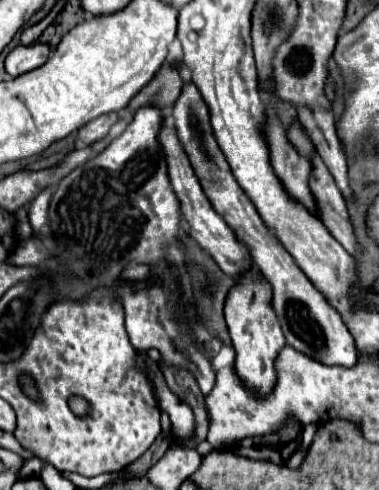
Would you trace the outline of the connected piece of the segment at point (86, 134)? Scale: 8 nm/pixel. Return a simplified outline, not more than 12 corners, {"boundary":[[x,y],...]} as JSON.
{"boundary":[[114,114],[100,116],[78,130],[80,144],[106,138],[118,122]]}

